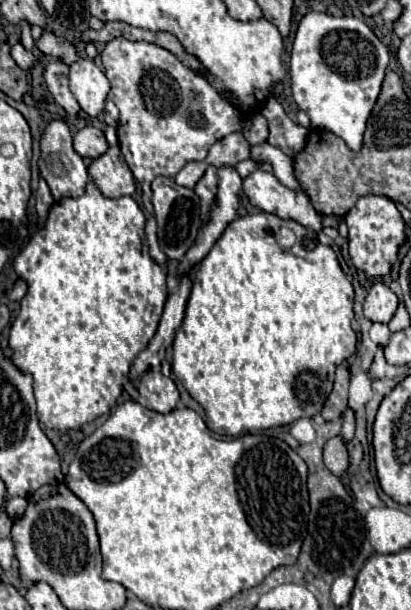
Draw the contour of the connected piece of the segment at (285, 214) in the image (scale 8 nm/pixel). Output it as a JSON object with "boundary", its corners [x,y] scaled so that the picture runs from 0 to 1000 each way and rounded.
{"boundary":[[[616,282],[591,295],[591,311],[606,331],[640,348],[669,351],[689,361],[718,361],[757,377],[786,377],[786,354],[757,338],[737,311],[689,305],[659,282]]]}

